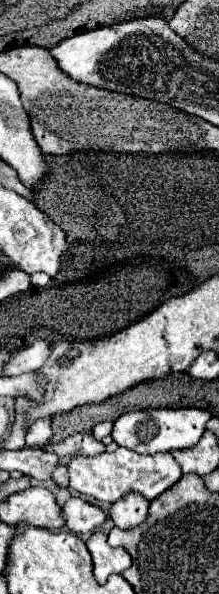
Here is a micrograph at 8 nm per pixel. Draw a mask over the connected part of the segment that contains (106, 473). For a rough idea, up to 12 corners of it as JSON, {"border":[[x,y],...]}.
{"border":[[118,448],[68,462],[70,488],[152,502],[182,470],[169,452]]}

